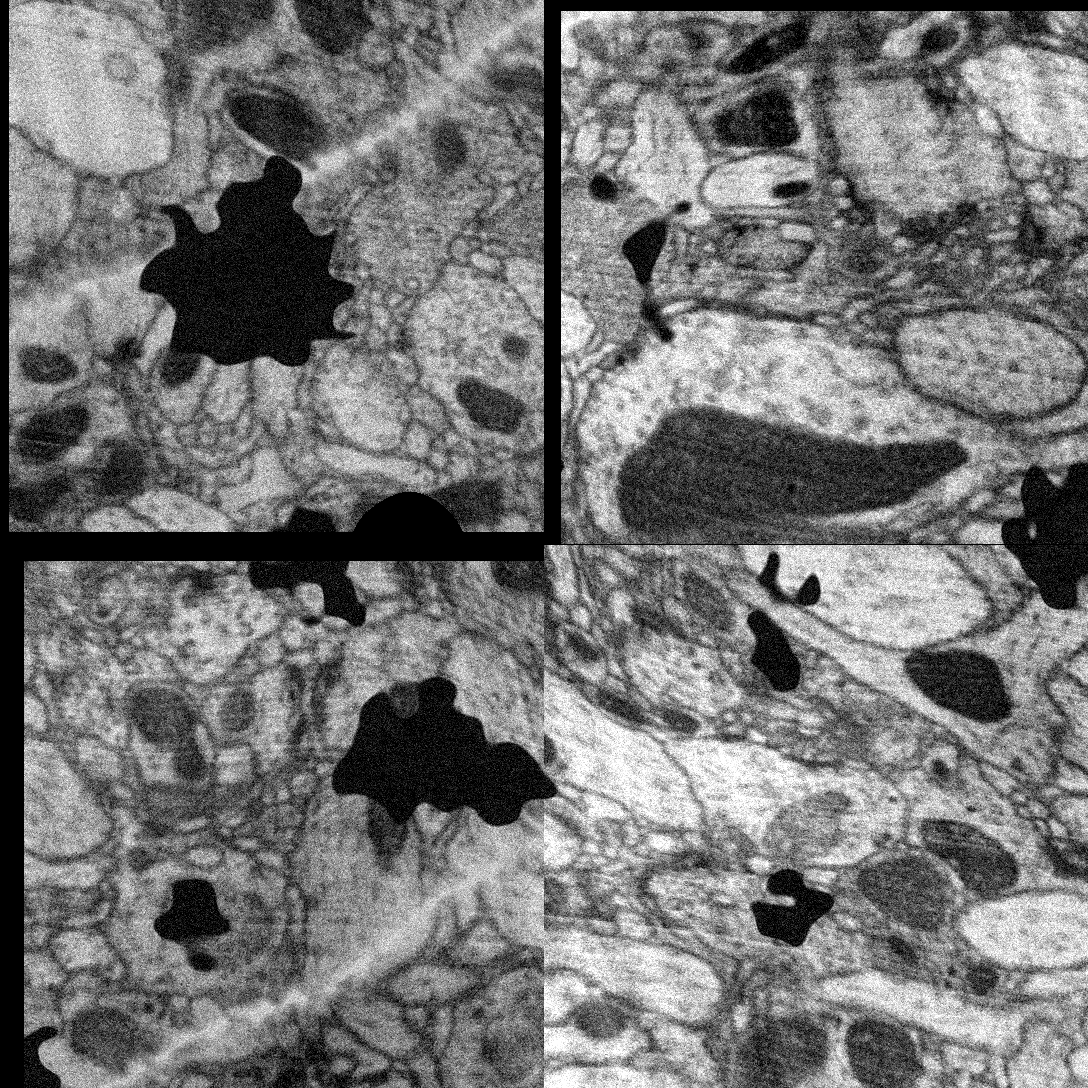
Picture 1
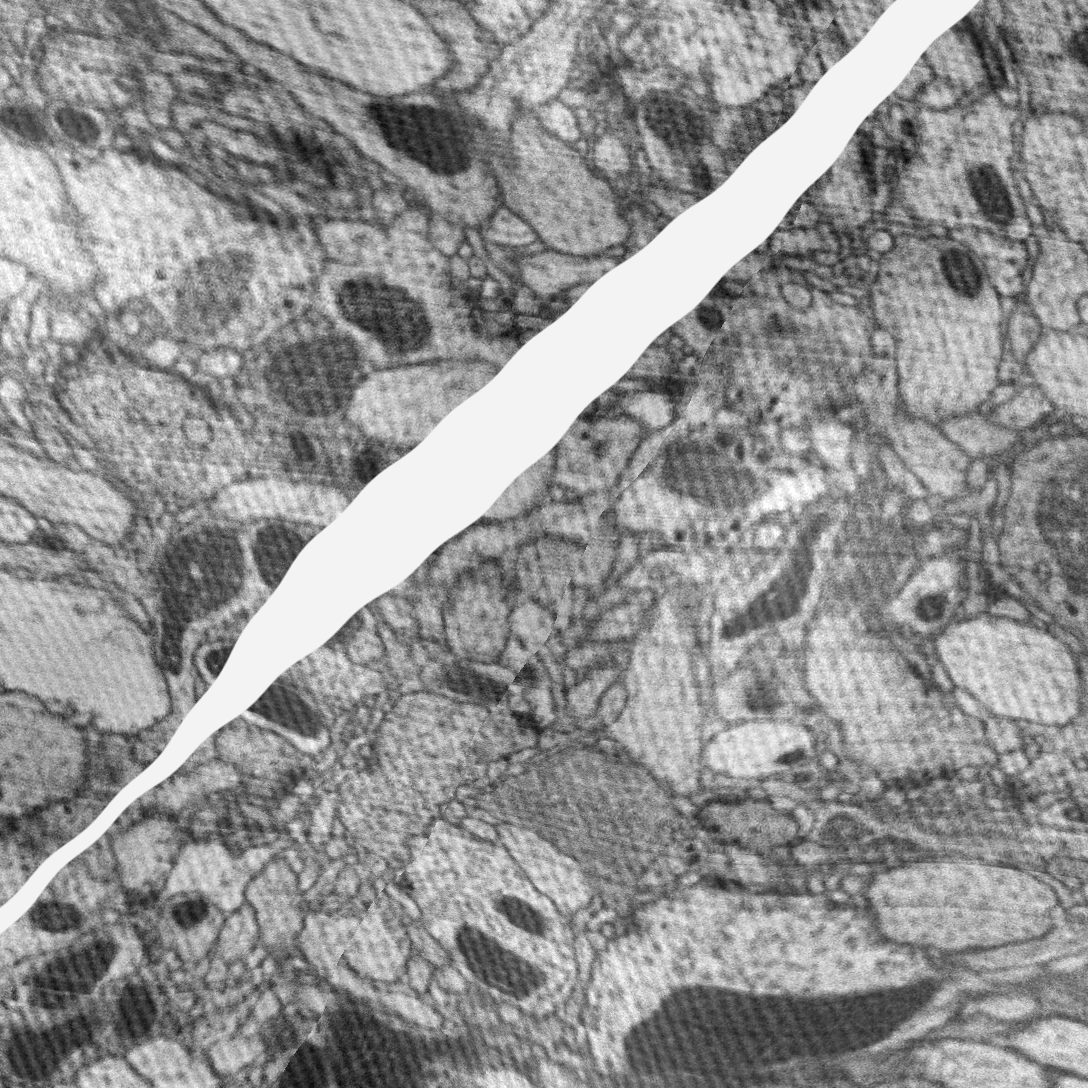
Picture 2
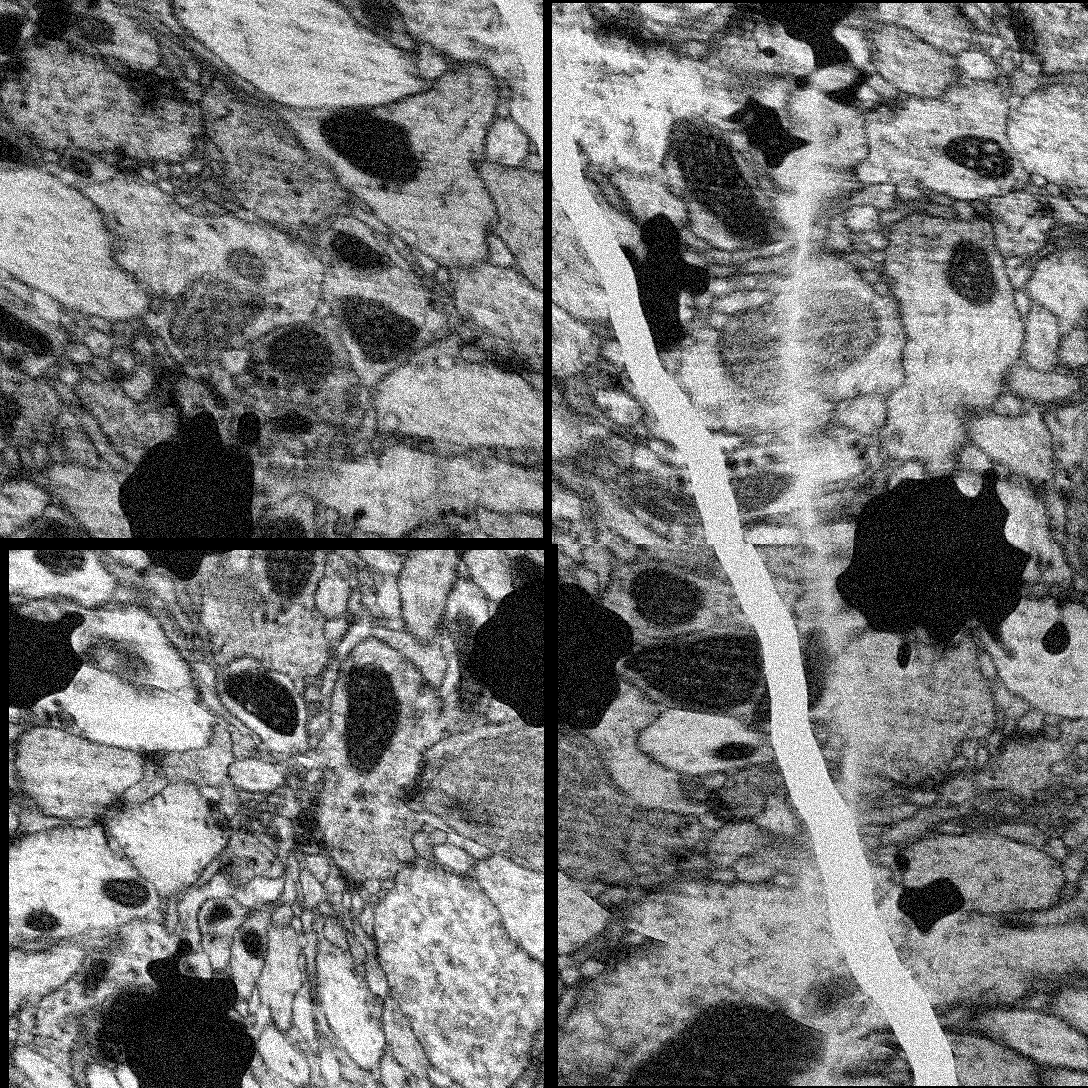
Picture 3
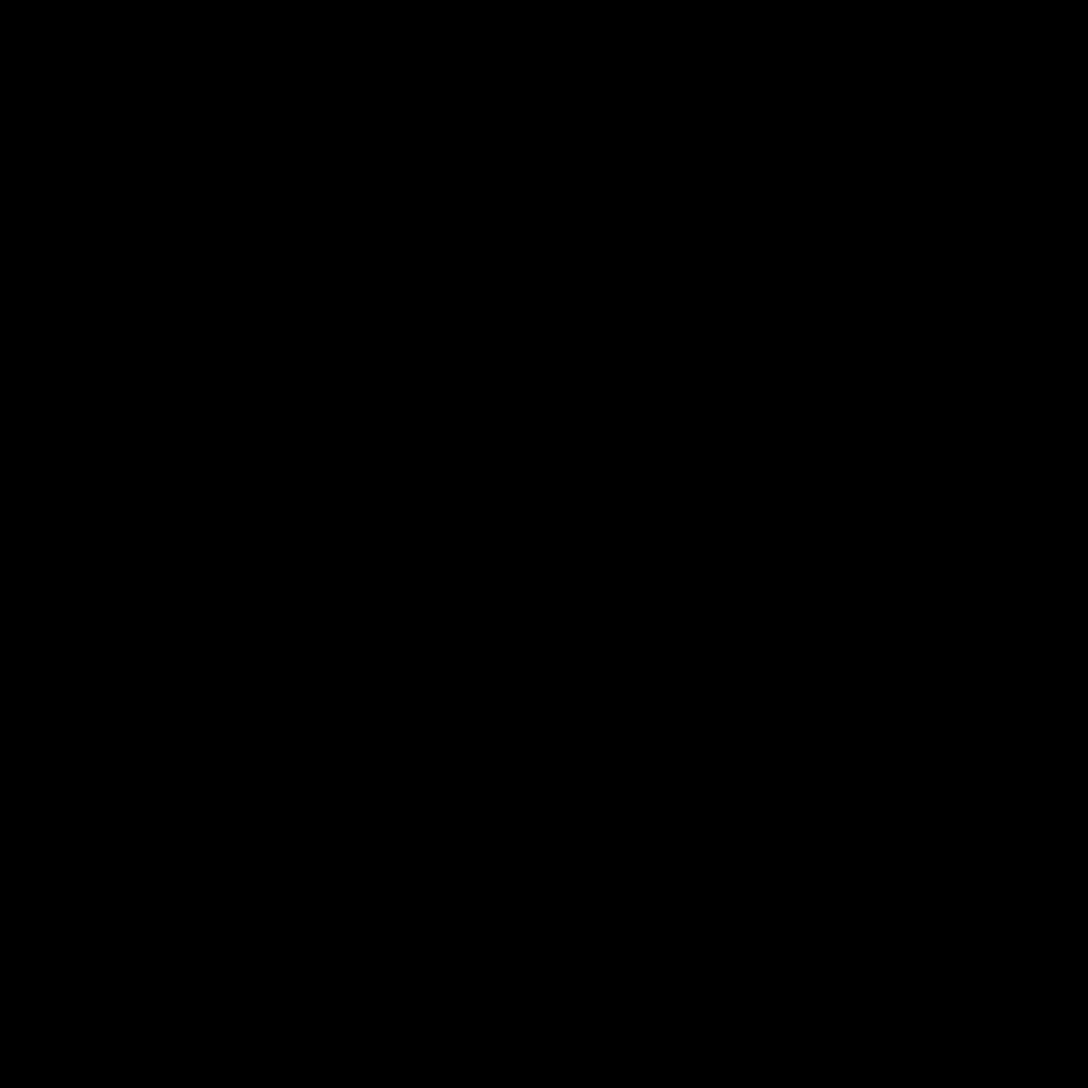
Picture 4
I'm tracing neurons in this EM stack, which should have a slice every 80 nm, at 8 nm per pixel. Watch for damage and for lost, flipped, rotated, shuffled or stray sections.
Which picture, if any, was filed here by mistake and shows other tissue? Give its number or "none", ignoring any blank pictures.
none

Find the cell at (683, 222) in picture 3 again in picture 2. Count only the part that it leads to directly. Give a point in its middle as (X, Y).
(610, 155)

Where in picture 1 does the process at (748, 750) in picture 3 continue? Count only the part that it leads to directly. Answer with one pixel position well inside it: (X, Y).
(770, 180)

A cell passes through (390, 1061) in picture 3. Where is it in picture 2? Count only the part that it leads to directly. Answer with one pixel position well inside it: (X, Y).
(420, 971)

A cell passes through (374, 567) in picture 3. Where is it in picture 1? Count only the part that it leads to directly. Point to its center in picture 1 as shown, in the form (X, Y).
(957, 1057)

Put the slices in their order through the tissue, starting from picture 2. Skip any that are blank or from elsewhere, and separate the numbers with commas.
2, 1, 3

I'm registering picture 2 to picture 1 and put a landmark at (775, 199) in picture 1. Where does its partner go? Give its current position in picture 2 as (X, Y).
(762, 771)

